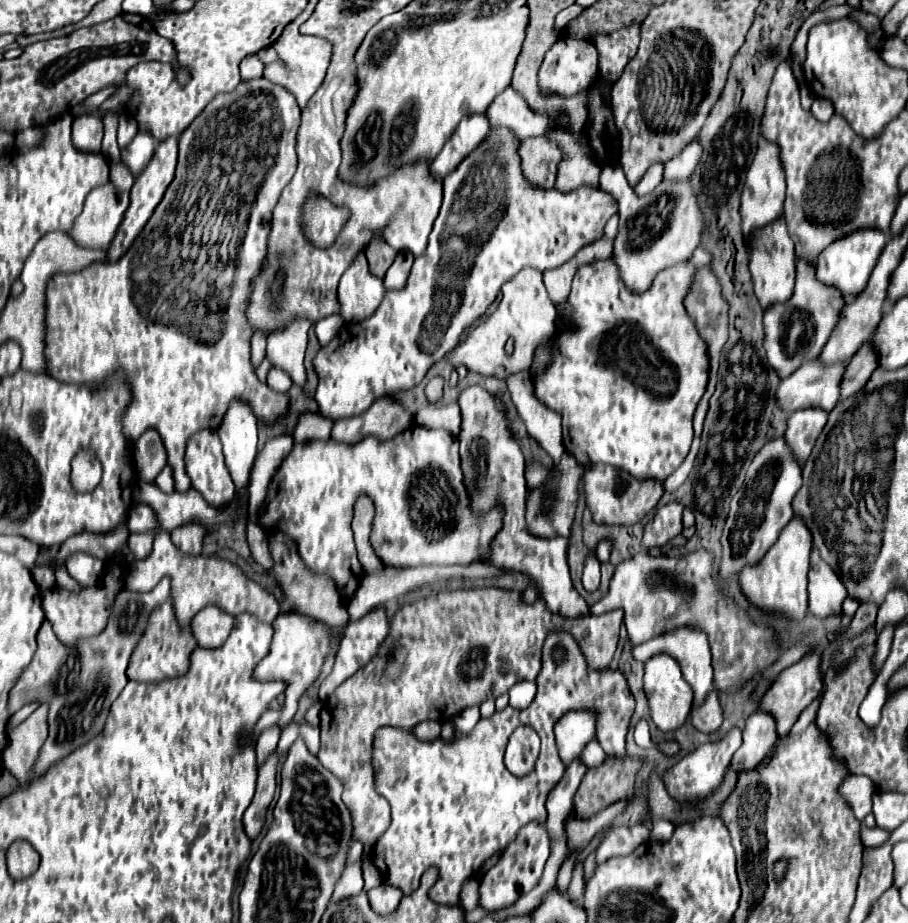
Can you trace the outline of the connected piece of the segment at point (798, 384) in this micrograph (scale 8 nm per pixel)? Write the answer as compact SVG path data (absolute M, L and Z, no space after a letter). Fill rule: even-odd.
M811 360L811 362L805 362L801 364L801 368L785 378L781 384L779 384L779 390L777 390L777 402L781 406L783 412L791 414L791 412L797 412L801 408L811 408L811 406L821 406L825 408L827 412L831 412L839 400L839 384L841 384L841 376L845 372L845 364L821 364L821 360Z

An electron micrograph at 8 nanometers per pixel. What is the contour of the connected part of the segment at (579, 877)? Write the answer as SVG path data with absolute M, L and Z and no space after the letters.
M581 864L581 866L577 866L577 868L573 870L573 880L571 880L569 890L567 890L569 900L579 902L581 896L583 896L583 890L585 890L585 882L583 882L583 864Z

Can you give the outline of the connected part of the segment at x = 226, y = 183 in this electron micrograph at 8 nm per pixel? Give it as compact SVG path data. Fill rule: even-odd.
M255 78L255 80L247 80L247 82L239 82L239 86L233 92L227 94L217 94L207 106L205 110L197 116L197 120L193 120L193 124L181 134L179 138L179 162L177 162L177 172L173 182L169 184L161 204L155 208L153 216L149 218L147 226L143 228L143 232L137 236L137 240L133 242L133 246L129 248L129 252L117 260L117 262L109 262L109 264L93 264L81 272L67 272L67 274L57 274L49 280L47 288L45 288L45 374L67 382L67 384L89 384L91 388L97 386L99 382L105 380L105 376L109 376L115 370L125 370L129 376L129 384L133 386L133 404L129 406L127 414L123 416L123 432L125 436L135 442L145 430L153 428L159 432L165 450L167 450L167 464L173 470L173 480L175 480L175 490L177 492L187 492L191 488L191 480L185 472L185 444L189 440L191 434L211 428L217 430L223 422L223 416L229 408L229 404L233 400L245 402L251 406L253 414L257 420L265 420L265 422L275 422L277 418L287 414L287 404L289 404L289 396L279 394L275 390L271 390L269 386L261 384L257 380L255 368L251 364L251 348L249 348L249 340L251 340L251 326L247 322L245 310L249 306L249 290L251 290L251 282L253 276L257 276L257 272L261 272L261 268L265 268L265 256L267 256L267 238L271 232L271 218L273 218L273 208L283 192L283 188L291 182L295 170L297 170L297 152L295 152L295 142L297 142L297 130L299 130L299 122L301 122L301 110L297 106L297 100L291 92L287 92L283 86L277 86L265 78Z

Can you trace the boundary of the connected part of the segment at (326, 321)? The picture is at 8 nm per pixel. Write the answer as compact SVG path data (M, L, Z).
M329 316L329 318L323 318L315 324L315 336L319 340L321 346L329 344L329 340L333 340L333 336L337 334L337 330L343 326L343 318L339 316Z

